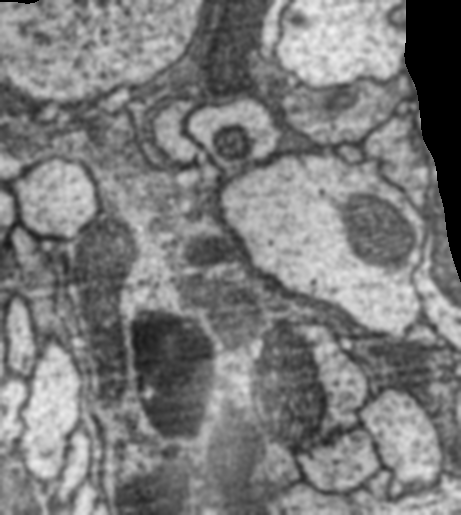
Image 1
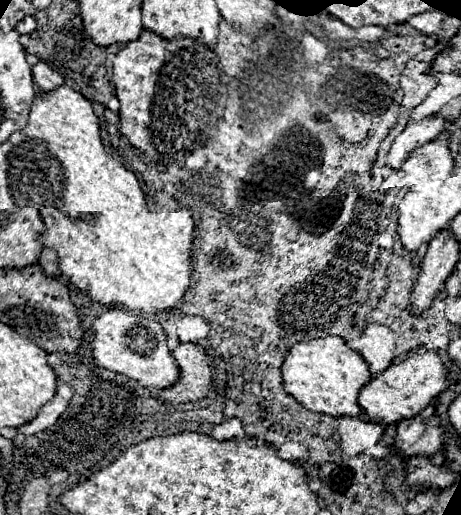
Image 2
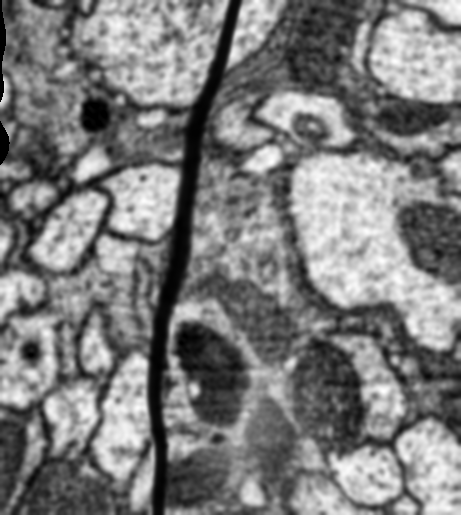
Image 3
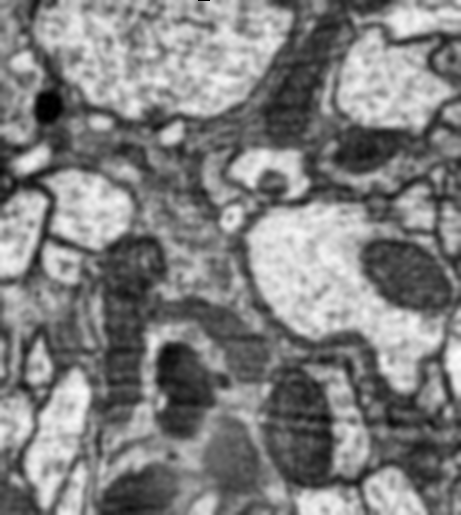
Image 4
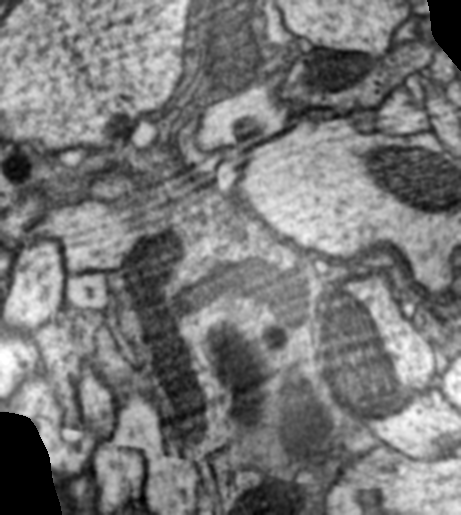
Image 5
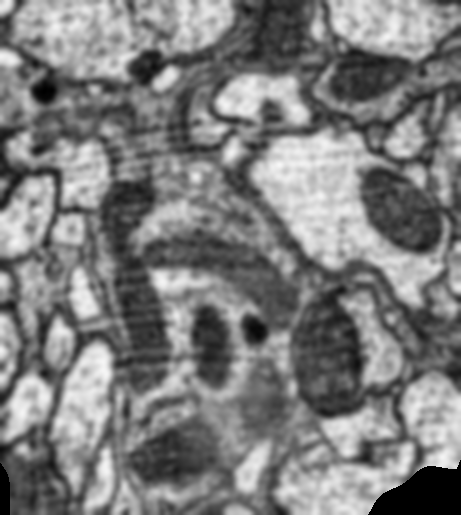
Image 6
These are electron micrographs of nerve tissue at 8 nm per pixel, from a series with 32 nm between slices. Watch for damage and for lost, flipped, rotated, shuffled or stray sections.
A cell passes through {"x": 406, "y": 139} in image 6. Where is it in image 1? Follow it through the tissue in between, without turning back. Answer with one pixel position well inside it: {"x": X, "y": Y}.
{"x": 404, "y": 165}

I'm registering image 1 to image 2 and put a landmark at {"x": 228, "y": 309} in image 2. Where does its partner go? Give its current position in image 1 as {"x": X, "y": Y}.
{"x": 168, "y": 213}

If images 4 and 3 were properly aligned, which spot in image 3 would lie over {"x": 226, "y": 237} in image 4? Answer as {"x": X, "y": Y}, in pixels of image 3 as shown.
{"x": 256, "y": 181}

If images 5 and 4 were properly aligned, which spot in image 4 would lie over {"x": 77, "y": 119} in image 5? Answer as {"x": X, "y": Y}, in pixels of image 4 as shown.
{"x": 116, "y": 89}

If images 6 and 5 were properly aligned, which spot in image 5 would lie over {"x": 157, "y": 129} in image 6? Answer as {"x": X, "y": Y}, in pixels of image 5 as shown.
{"x": 163, "y": 180}

